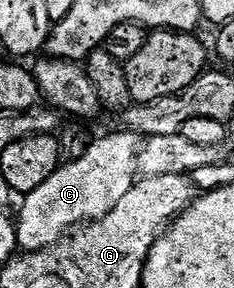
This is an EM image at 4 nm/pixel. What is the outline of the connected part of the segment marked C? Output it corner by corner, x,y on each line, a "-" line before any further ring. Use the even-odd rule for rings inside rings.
119,131
120,133
108,133
105,137
97,136
92,145
82,155
82,159
61,164
60,168
42,183
42,187
34,187
34,191
23,194
21,203
18,205
18,216
16,222
16,244
21,250
33,253
39,249
50,247
67,237
73,229
90,221
97,221
110,211
114,211
114,206
122,200
122,195
130,191
130,187
138,180
138,170
140,167
140,147
142,137
138,133
131,131

